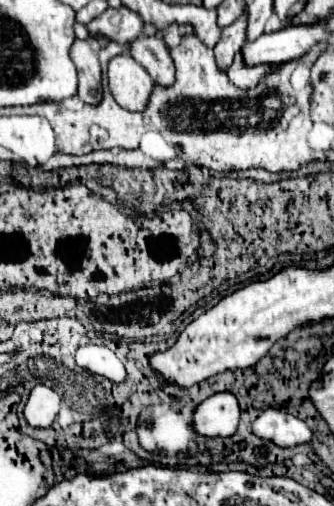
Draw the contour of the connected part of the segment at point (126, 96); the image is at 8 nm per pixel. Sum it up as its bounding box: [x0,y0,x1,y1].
[108,53,154,111]

